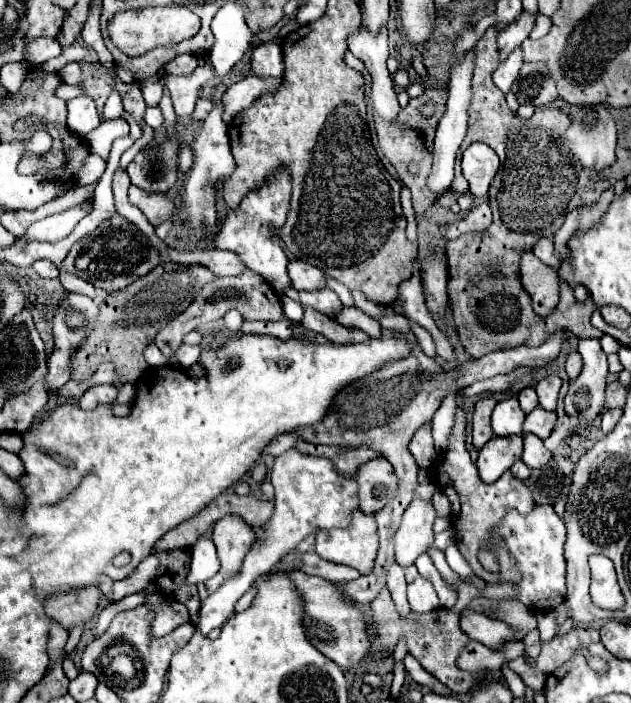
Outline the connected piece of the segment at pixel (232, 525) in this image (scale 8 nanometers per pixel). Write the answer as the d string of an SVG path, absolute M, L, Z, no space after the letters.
M228 515L214 525L212 541L218 549L222 567L212 579L198 583L200 601L204 601L208 597L208 593L214 593L224 581L228 581L228 577L232 577L232 573L240 573L240 565L242 565L248 549L254 545L254 537L256 537L254 529L250 525L246 525L244 519L234 517L234 515Z

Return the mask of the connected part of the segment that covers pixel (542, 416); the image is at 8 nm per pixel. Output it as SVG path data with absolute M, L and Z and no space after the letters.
M536 407L532 413L526 415L524 433L534 433L540 439L546 439L552 433L554 425L556 425L556 413L550 413L550 411L544 411L542 407Z

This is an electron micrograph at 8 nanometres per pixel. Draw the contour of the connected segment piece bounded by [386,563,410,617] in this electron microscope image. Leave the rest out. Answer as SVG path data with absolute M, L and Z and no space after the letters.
M394 563L390 569L388 569L388 591L392 595L392 601L400 613L400 617L406 617L410 613L410 605L406 601L406 579L404 579L404 569Z

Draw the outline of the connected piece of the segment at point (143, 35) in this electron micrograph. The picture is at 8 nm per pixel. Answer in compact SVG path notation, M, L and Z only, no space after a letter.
M166 5L166 7L148 7L148 9L128 9L116 13L108 23L108 35L114 45L122 53L130 55L144 55L156 47L172 47L184 39L190 39L198 33L200 19L190 9L182 5Z

